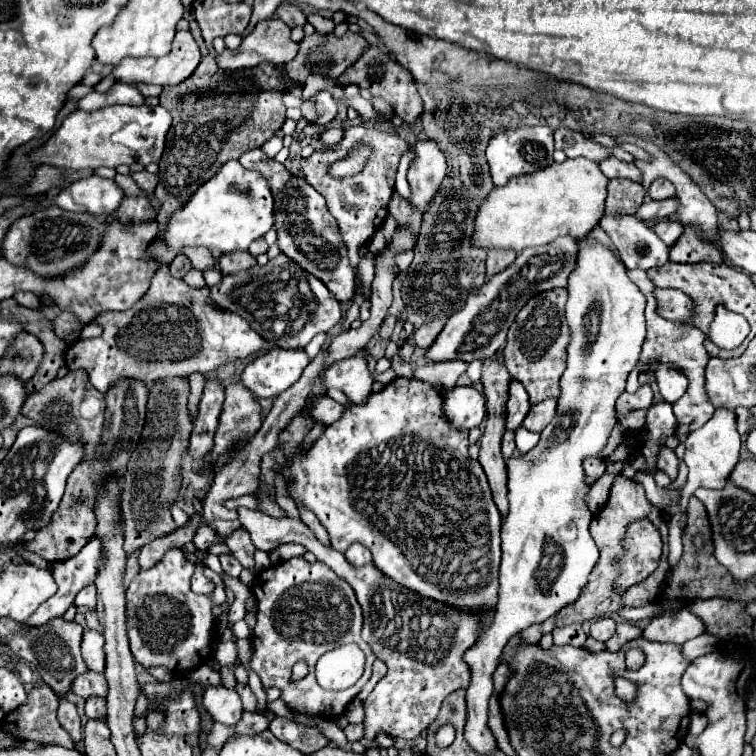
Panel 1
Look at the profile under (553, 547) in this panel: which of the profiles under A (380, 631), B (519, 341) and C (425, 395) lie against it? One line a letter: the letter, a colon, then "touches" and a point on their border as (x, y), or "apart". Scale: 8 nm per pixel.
A: touches (467, 663)
B: touches (567, 345)
C: touches (498, 575)

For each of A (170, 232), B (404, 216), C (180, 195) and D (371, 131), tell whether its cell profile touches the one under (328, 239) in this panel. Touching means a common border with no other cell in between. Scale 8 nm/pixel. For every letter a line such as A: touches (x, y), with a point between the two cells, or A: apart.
A: touches (264, 181)
B: apart
C: touches (248, 150)
D: touches (335, 220)

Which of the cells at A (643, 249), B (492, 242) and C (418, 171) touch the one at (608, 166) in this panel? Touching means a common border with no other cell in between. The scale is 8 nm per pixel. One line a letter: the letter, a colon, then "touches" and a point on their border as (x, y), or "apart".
A: apart
B: touches (602, 172)
C: apart

